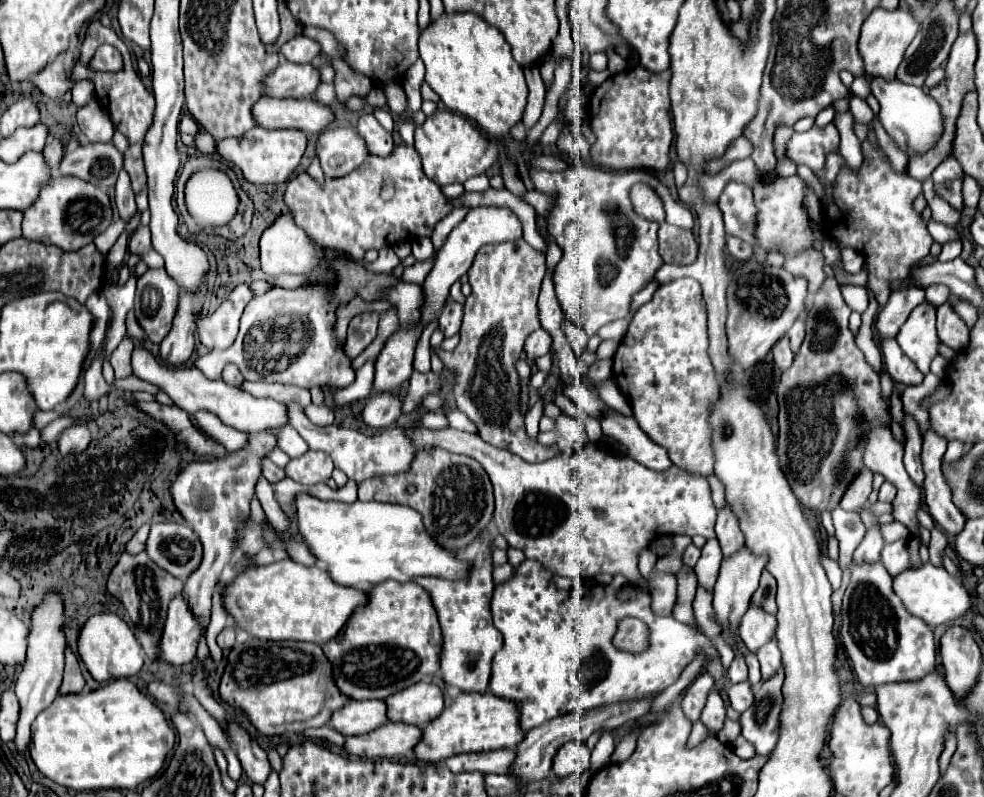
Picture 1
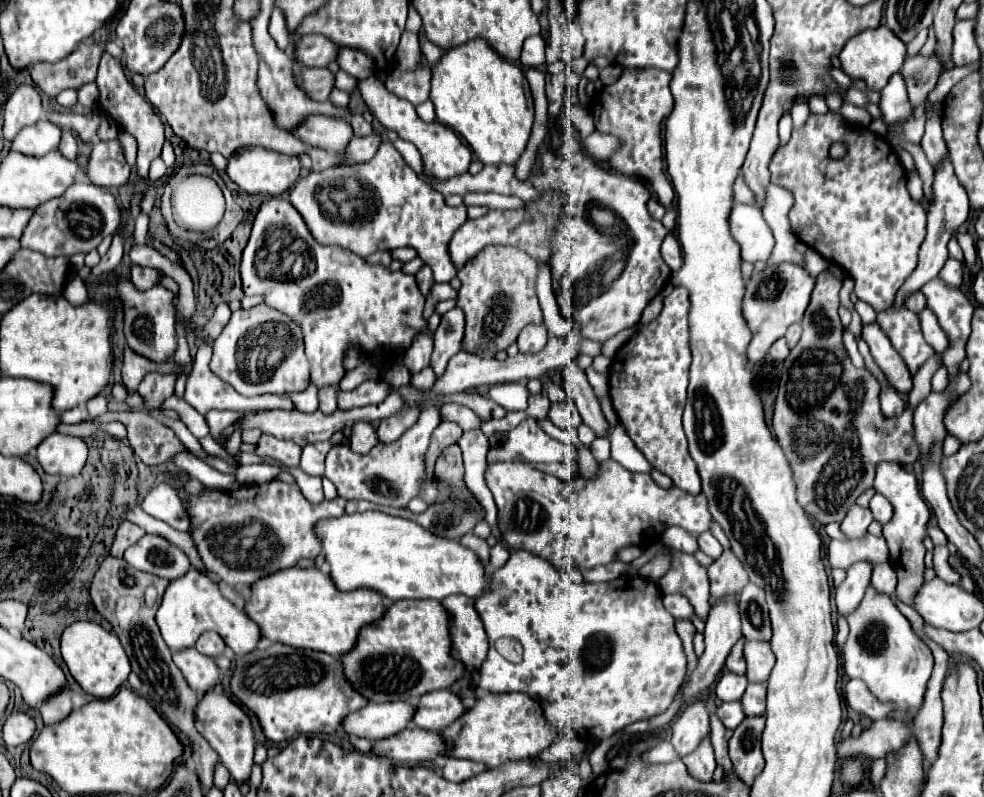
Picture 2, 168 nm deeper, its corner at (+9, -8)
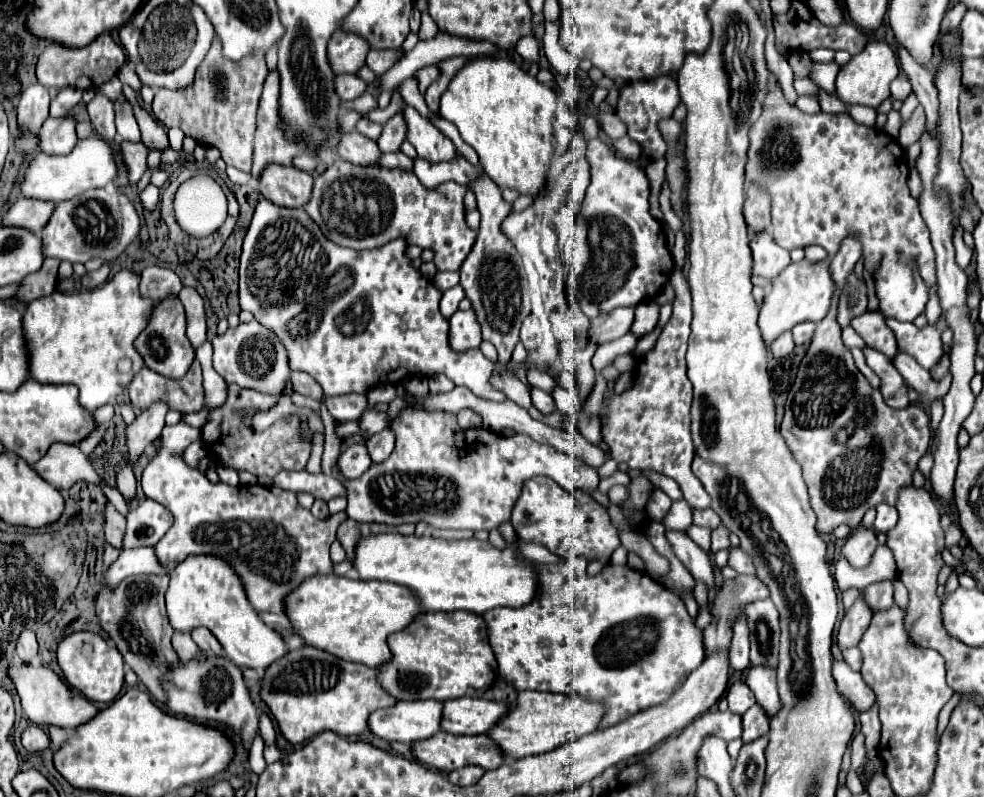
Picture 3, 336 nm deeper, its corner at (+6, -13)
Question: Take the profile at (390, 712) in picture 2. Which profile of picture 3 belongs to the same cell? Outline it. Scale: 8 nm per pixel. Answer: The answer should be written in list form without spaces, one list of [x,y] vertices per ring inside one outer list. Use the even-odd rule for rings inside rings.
[[[417,700],[397,702],[369,716],[369,730],[387,742],[415,742],[439,732],[441,702]]]

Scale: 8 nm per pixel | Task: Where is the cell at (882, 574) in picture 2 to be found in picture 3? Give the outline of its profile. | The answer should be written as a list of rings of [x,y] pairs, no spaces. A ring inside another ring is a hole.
[[[881,580],[863,590],[865,602],[871,610],[885,610],[893,604],[893,580]]]

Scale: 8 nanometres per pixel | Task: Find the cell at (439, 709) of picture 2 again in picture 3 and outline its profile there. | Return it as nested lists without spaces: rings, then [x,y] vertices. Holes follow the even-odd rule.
[[[455,698],[443,702],[441,730],[449,734],[485,734],[505,714],[505,706],[485,698]]]

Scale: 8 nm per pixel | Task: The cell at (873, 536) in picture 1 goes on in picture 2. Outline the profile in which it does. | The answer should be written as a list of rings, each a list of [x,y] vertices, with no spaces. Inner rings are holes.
[[[866,561],[864,563],[854,563],[848,569],[846,581],[840,587],[836,587],[836,595],[834,595],[838,613],[842,617],[848,617],[860,605],[860,601],[864,597],[864,591],[870,585],[870,575],[872,575],[872,565],[866,563]]]

